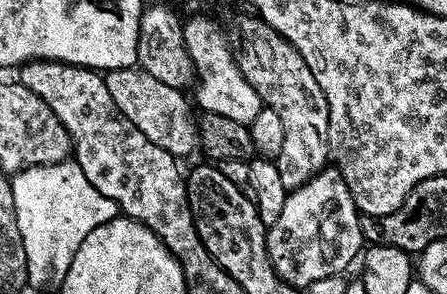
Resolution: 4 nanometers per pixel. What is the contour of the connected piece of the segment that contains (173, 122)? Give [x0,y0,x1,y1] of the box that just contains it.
[105,68,199,160]

